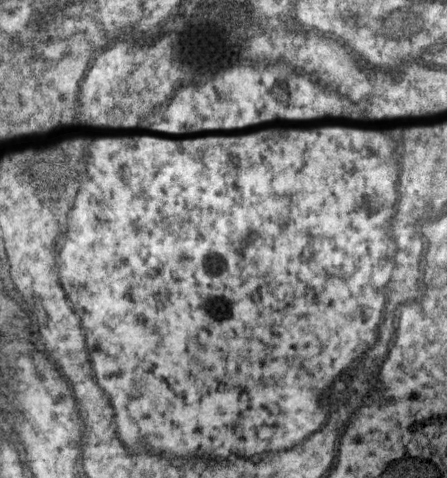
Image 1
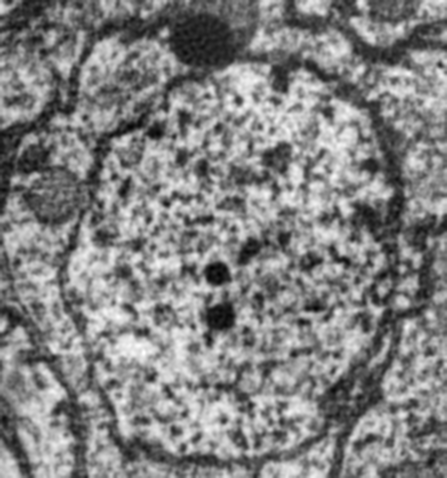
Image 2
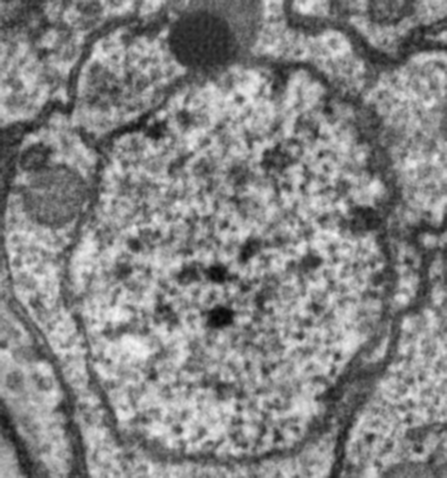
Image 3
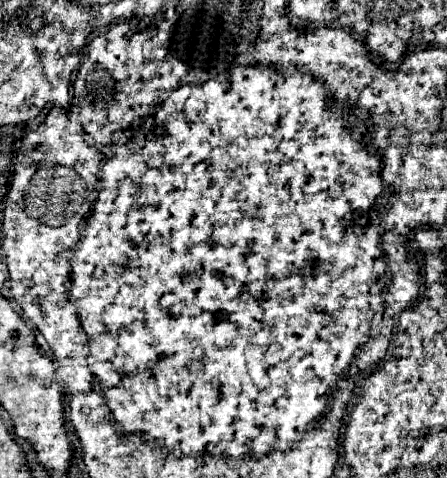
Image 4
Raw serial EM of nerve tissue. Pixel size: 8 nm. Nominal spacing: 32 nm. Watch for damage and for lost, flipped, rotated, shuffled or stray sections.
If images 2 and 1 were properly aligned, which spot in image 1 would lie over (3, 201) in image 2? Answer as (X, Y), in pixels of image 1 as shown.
(0, 175)

